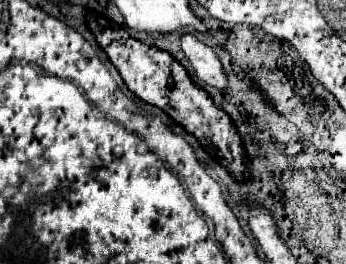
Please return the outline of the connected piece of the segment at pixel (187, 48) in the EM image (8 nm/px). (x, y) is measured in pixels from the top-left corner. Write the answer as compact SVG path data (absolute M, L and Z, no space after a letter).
M182 35L180 43L182 43L184 55L188 57L188 61L192 63L196 71L196 77L210 87L226 91L228 79L226 79L226 73L222 69L218 55L204 43L200 43L194 35Z

